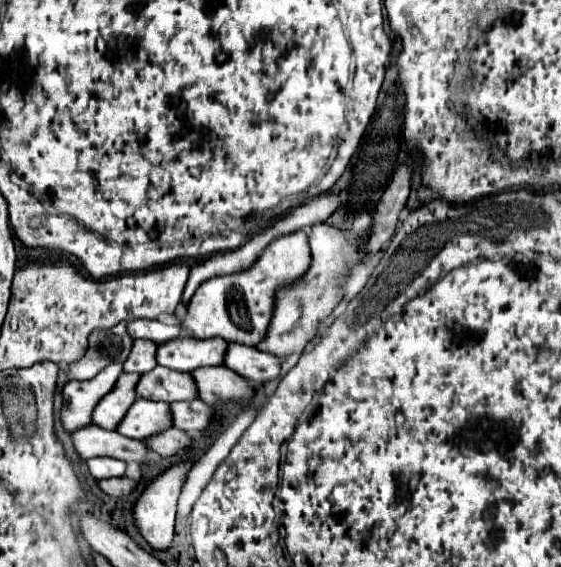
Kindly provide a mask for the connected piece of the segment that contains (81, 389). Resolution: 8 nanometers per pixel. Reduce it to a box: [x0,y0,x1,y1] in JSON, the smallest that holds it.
[60,363,122,433]

